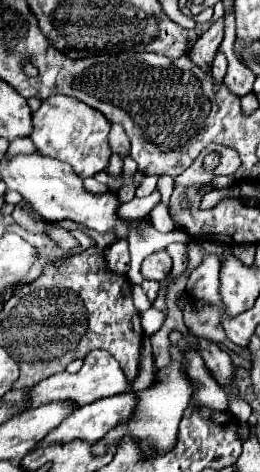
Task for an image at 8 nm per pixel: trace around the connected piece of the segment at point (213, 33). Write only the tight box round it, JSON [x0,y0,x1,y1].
[189,16,225,70]

